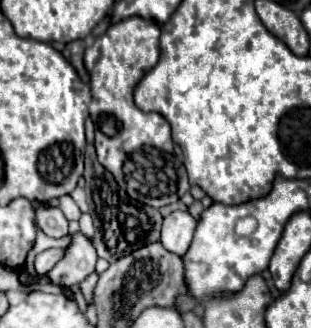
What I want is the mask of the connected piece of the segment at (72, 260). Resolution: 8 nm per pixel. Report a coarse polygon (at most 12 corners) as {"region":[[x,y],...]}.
{"region":[[76,234],[50,272],[18,272],[22,286],[48,278],[54,286],[80,284],[94,272],[94,244]]}

